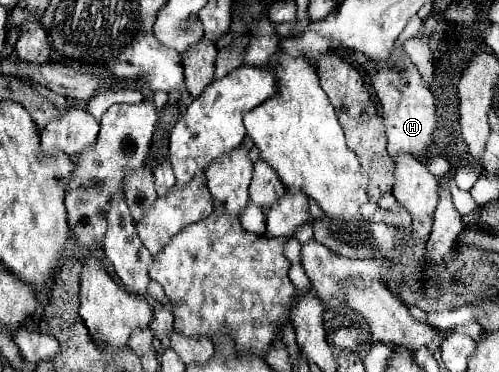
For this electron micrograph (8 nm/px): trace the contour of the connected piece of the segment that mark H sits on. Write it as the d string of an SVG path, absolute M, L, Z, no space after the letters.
M401 47L393 49L391 61L393 61L393 67L387 67L387 65L379 67L371 75L373 87L383 107L383 121L385 121L385 131L387 131L387 153L391 157L397 157L399 153L423 157L427 155L427 149L433 139L435 123L437 123L435 99L433 99L433 93L421 83L421 75L417 67L409 61L407 53Z

